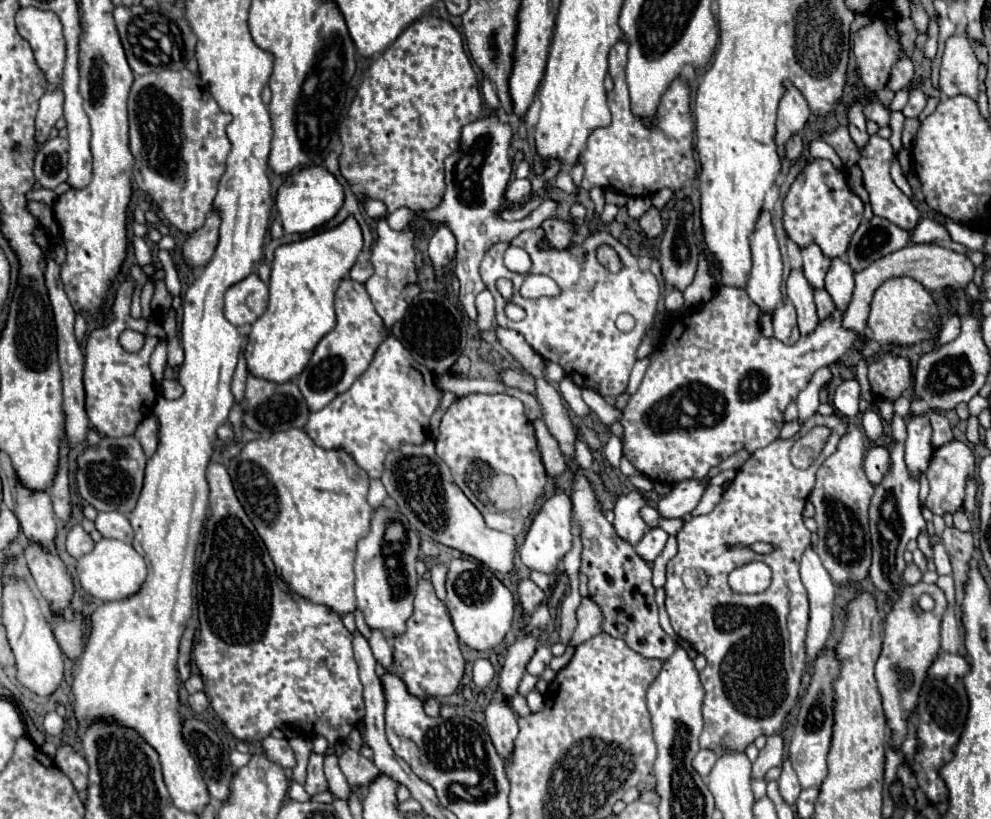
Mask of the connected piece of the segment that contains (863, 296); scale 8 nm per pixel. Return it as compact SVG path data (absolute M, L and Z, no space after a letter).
M912 244L912 246L906 246L898 252L892 252L876 262L872 262L868 268L860 270L854 274L856 278L856 288L854 288L854 294L852 294L852 300L846 308L846 314L844 314L844 328L850 328L850 330L856 330L858 334L864 334L866 330L866 320L868 320L868 312L870 312L870 302L872 302L872 296L876 292L876 288L888 280L888 278L894 278L894 276L908 276L908 278L914 278L918 280L924 288L928 290L966 290L968 284L972 282L974 278L974 264L970 262L968 256L964 254L958 254L950 248L944 248L944 246L936 246L936 244Z

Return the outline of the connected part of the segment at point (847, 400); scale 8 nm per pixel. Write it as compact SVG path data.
M856 378L842 382L832 396L832 404L836 412L840 412L850 420L858 416L858 400L860 400L860 384Z

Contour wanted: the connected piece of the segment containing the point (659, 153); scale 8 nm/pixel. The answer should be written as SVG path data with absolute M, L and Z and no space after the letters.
M626 40L616 42L610 50L610 76L614 80L614 90L608 92L608 106L612 112L612 122L606 128L598 128L588 140L588 148L582 156L582 188L590 190L598 186L622 192L626 196L646 196L662 188L680 190L684 182L692 180L696 174L696 162L692 154L694 120L690 112L690 90L680 78L676 78L660 102L654 120L656 126L646 128L640 118L632 116L630 112L630 96L626 86L626 52Z

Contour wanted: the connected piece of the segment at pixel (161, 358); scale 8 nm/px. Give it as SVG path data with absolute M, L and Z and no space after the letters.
M160 338L156 350L152 352L152 358L150 358L150 368L152 368L154 380L156 380L156 390L158 392L162 392L160 382L162 382L162 370L164 370L164 366L166 366L166 340Z

